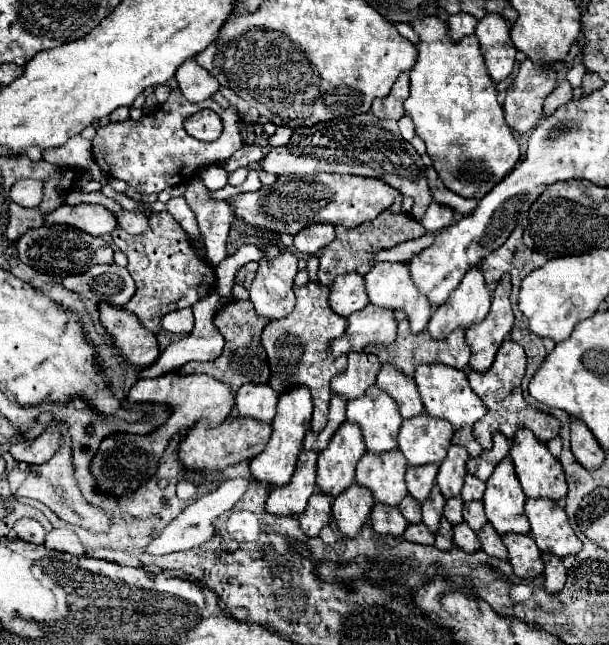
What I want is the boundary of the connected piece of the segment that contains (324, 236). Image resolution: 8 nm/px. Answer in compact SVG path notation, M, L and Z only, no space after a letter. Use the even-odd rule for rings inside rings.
M330 223L306 227L306 231L300 231L300 233L294 235L296 251L306 253L306 255L318 253L326 245L330 245L332 241L334 241L334 227Z

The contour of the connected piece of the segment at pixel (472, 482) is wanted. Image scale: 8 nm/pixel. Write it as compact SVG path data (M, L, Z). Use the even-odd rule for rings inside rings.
M466 475L466 481L464 481L464 489L460 493L462 501L464 503L470 503L470 501L480 501L484 497L484 483L480 479L476 479L474 475Z

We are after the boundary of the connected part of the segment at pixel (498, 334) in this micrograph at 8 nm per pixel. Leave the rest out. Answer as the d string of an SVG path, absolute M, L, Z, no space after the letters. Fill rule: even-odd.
M504 275L500 281L498 281L498 287L494 291L494 297L492 297L492 307L490 307L490 313L486 315L486 319L474 327L470 327L466 331L466 341L470 345L470 361L468 361L468 369L472 371L478 371L478 373L486 373L496 357L496 351L498 347L508 339L510 335L510 329L514 325L514 313L512 313L512 305L510 305L510 277Z

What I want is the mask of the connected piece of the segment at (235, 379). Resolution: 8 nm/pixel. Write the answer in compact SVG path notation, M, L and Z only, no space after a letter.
M228 301L214 317L214 325L218 327L218 331L224 335L224 351L220 357L216 357L214 361L208 363L186 363L178 369L180 375L186 373L206 373L212 375L214 379L226 383L232 393L236 393L244 383L266 383L270 377L270 369L268 369L268 359L266 353L260 345L260 333L264 329L264 325L268 323L268 319L258 317L254 313L254 305L250 301Z

